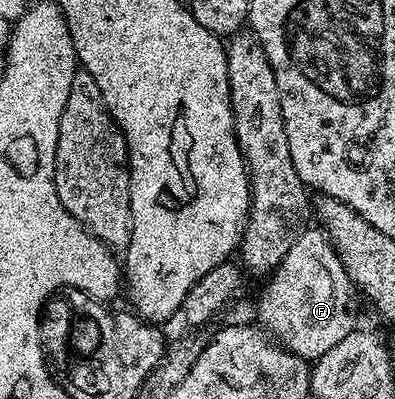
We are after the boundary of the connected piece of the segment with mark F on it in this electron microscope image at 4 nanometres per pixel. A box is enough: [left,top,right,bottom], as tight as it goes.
[270,226,359,362]

